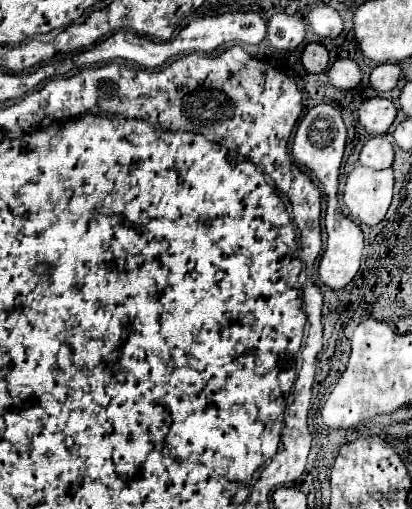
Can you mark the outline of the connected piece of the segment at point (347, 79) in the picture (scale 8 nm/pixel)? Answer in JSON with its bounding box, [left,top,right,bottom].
[327,58,361,90]

